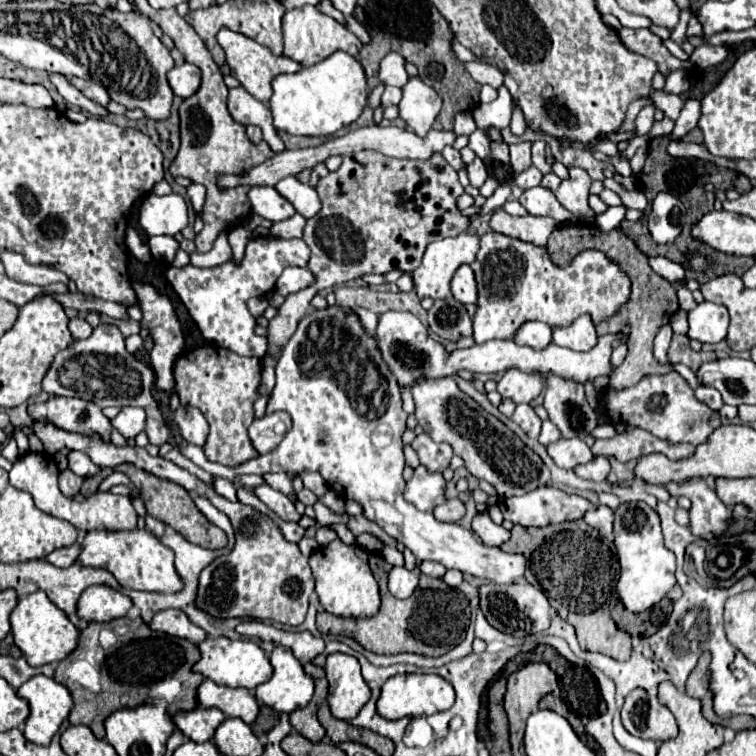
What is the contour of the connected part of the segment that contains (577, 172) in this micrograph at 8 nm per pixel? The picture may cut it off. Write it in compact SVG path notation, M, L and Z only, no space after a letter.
M568 167L568 179L564 179L560 183L560 187L554 191L556 199L560 201L560 205L564 205L564 209L568 209L576 219L580 217L596 217L596 213L590 209L588 205L588 189L592 179L588 177L588 173L580 167Z

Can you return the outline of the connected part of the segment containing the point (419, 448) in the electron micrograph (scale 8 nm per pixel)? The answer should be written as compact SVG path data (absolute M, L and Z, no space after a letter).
M426 433L416 435L412 441L412 449L418 453L420 463L430 471L430 473L442 473L452 459L452 447L448 443L434 443Z

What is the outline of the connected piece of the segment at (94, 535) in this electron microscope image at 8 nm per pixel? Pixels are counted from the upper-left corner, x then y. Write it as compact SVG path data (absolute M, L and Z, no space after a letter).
M100 529L86 533L84 541L80 543L80 557L76 563L84 567L108 569L116 577L116 581L126 589L154 591L154 593L176 593L182 589L182 581L174 569L174 553L146 529L132 529L132 531Z

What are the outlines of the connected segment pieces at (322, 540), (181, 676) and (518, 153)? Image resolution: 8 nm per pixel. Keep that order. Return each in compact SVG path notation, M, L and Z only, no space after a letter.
M320 527L320 529L316 531L316 541L318 541L318 545L320 545L320 547L330 545L336 537L338 537L338 535L336 535L336 531L334 531L334 529L330 529L330 527Z
M118 619L118 625L128 625L130 633L118 635L116 649L112 653L108 653L108 665L104 663L100 667L102 693L96 695L96 693L88 691L82 697L74 697L74 709L70 711L70 717L68 717L68 721L72 725L88 725L92 729L94 737L98 737L98 739L104 739L104 719L118 709L124 709L124 707L130 709L130 707L138 707L140 703L144 703L148 699L148 689L156 681L164 679L164 677L174 677L184 687L180 701L174 701L170 705L170 713L176 713L182 709L194 709L198 705L196 689L204 681L204 677L200 673L192 673L192 665L200 659L200 651L194 643L150 631L148 625L144 625L140 621L126 623L124 619Z
M520 141L510 145L510 165L514 173L522 173L526 167L530 167L530 141Z

